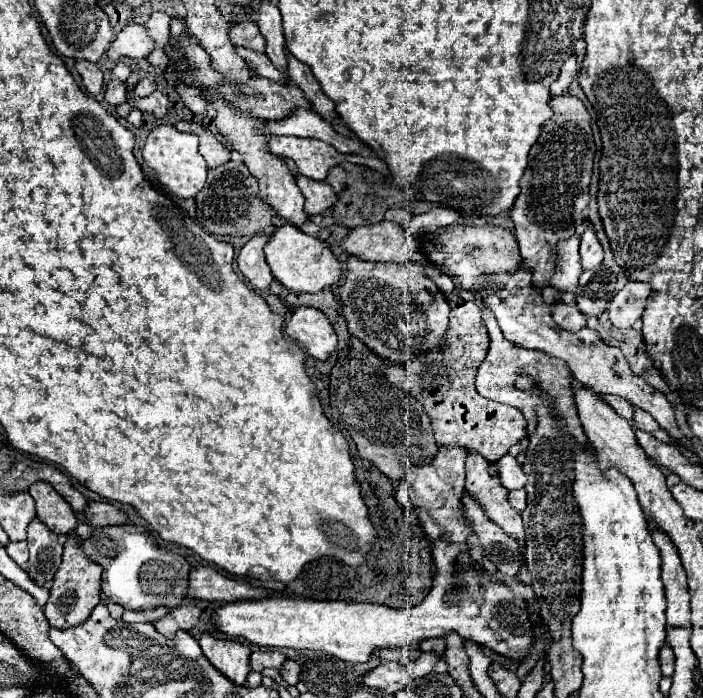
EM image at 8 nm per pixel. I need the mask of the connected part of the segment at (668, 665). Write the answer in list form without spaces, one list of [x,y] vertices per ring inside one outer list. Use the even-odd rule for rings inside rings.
[[[664,644],[660,650],[660,666],[662,666],[662,674],[666,678],[672,678],[672,674],[674,674],[674,652],[668,644]]]

